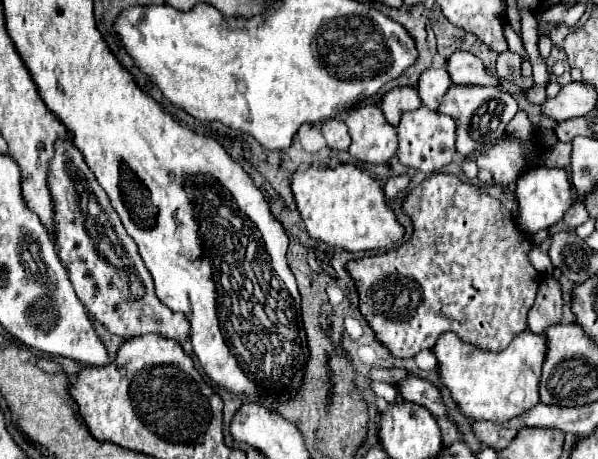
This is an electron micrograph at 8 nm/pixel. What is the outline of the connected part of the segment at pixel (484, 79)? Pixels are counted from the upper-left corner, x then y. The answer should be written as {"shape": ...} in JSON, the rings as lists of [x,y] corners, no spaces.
{"shape":[[[456,51],[448,63],[446,69],[452,77],[454,85],[488,85],[488,87],[500,87],[500,79],[490,75],[482,61],[478,57],[474,57],[468,51]]]}

